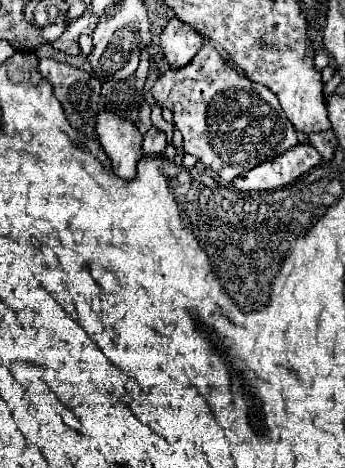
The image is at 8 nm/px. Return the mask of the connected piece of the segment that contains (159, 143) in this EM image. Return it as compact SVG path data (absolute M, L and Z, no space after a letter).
M151 128L147 134L145 134L145 140L143 140L143 152L147 156L163 156L163 150L167 148L167 138L165 138L165 132L157 130L157 128Z

